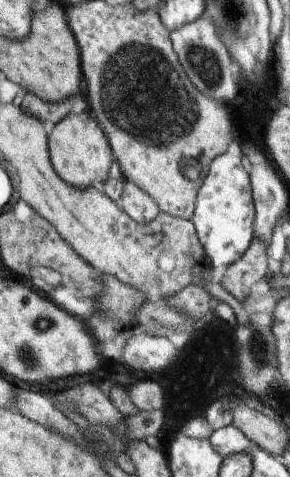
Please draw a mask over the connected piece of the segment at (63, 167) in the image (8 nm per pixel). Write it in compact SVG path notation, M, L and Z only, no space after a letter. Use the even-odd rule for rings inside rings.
M90 109L74 110L71 115L57 121L48 135L48 150L57 175L75 189L102 189L102 184L110 177L109 169L115 162L108 139Z

